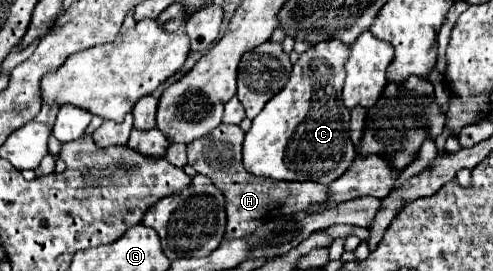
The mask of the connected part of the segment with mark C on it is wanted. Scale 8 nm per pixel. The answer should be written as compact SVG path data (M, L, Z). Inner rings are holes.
M335 39L321 41L299 55L287 85L281 89L281 93L269 99L261 115L253 119L253 127L245 133L243 165L247 167L247 171L277 179L277 181L279 179L317 181L317 183L329 185L349 169L349 165L357 157L357 151L349 139L349 109L341 101L341 89L345 81L343 63L347 57L349 57L349 47L345 47L343 43L337 43Z

